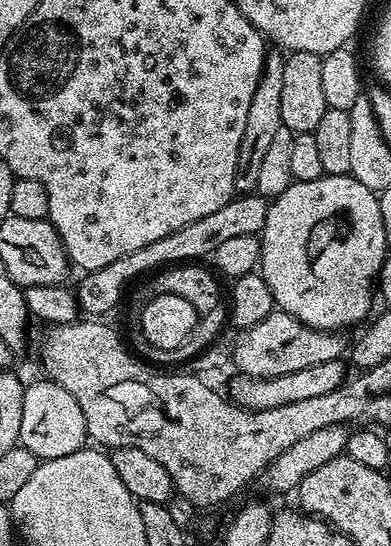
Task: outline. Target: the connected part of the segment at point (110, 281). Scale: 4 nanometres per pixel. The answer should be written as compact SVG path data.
M258 193L236 194L228 203L221 205L221 209L209 213L206 217L200 217L198 221L189 221L189 225L177 229L177 233L169 233L169 237L161 237L161 241L152 241L150 245L136 249L125 257L117 257L117 261L101 269L86 272L82 276L83 280L80 281L79 287L74 288L75 296L79 299L80 312L87 317L107 317L107 314L122 301L123 290L140 277L156 269L166 268L168 265L206 260L203 259L206 255L207 258L214 256L217 245L223 244L232 237L259 235L265 225L268 206L268 200Z

